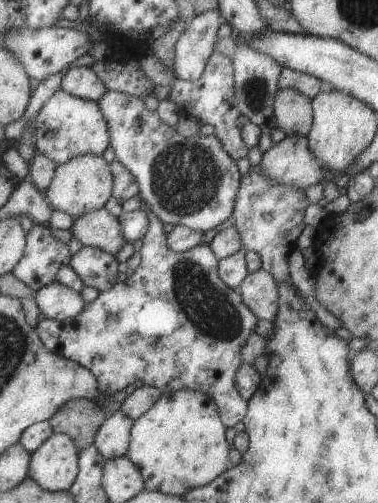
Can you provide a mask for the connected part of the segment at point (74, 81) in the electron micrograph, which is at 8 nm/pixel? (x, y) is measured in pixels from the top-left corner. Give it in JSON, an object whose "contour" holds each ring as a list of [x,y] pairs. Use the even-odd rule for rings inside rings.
{"contour":[[[74,67],[63,73],[61,87],[75,97],[96,102],[109,91],[91,67]]]}

